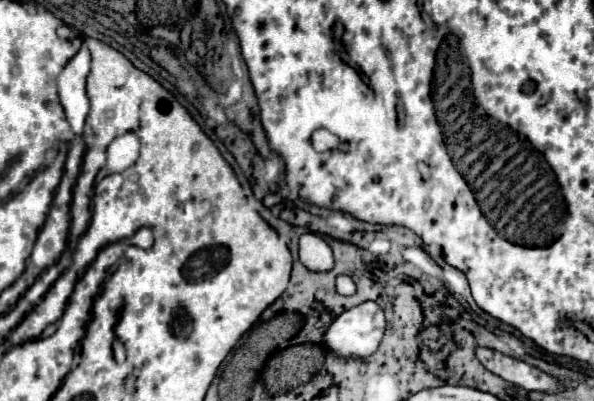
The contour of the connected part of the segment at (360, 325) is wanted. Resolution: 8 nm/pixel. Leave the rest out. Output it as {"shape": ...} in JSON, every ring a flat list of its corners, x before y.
{"shape":[[364,302,342,312,326,330,324,344,336,356,364,358,376,352,386,330,384,312,376,302]]}

